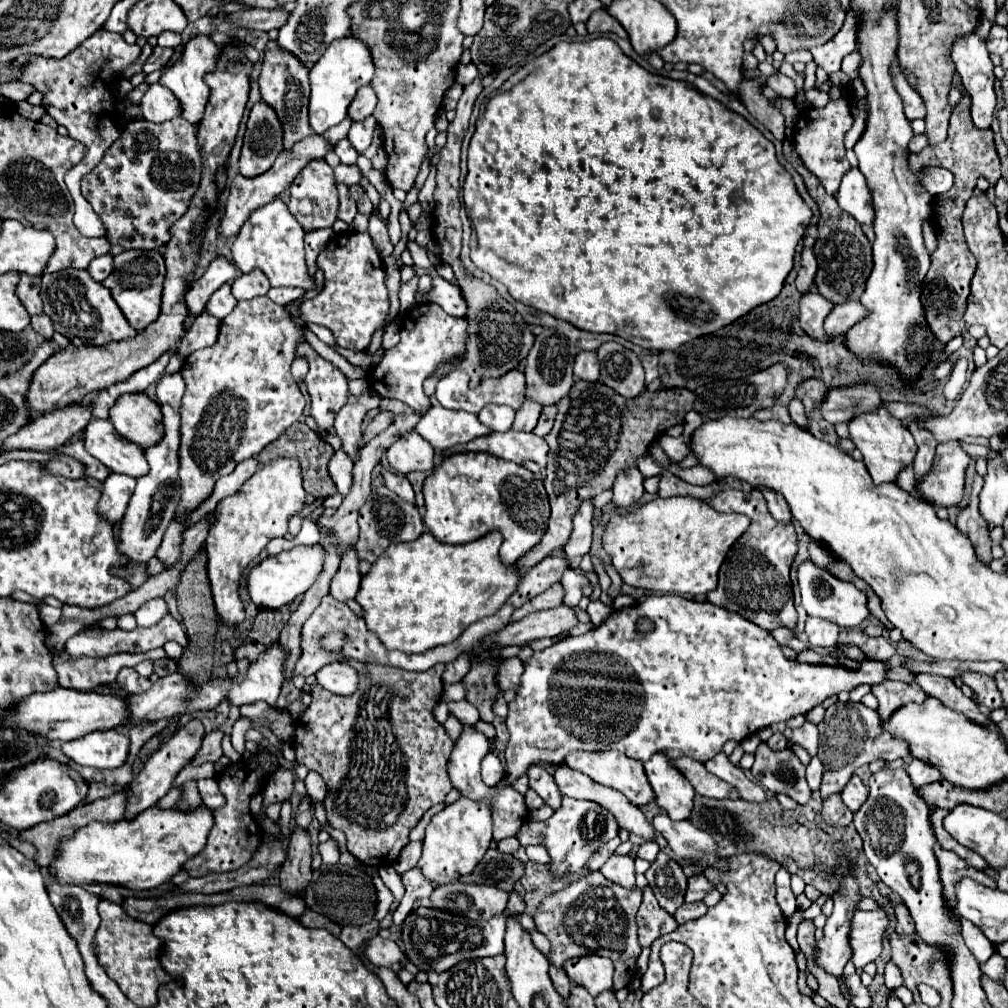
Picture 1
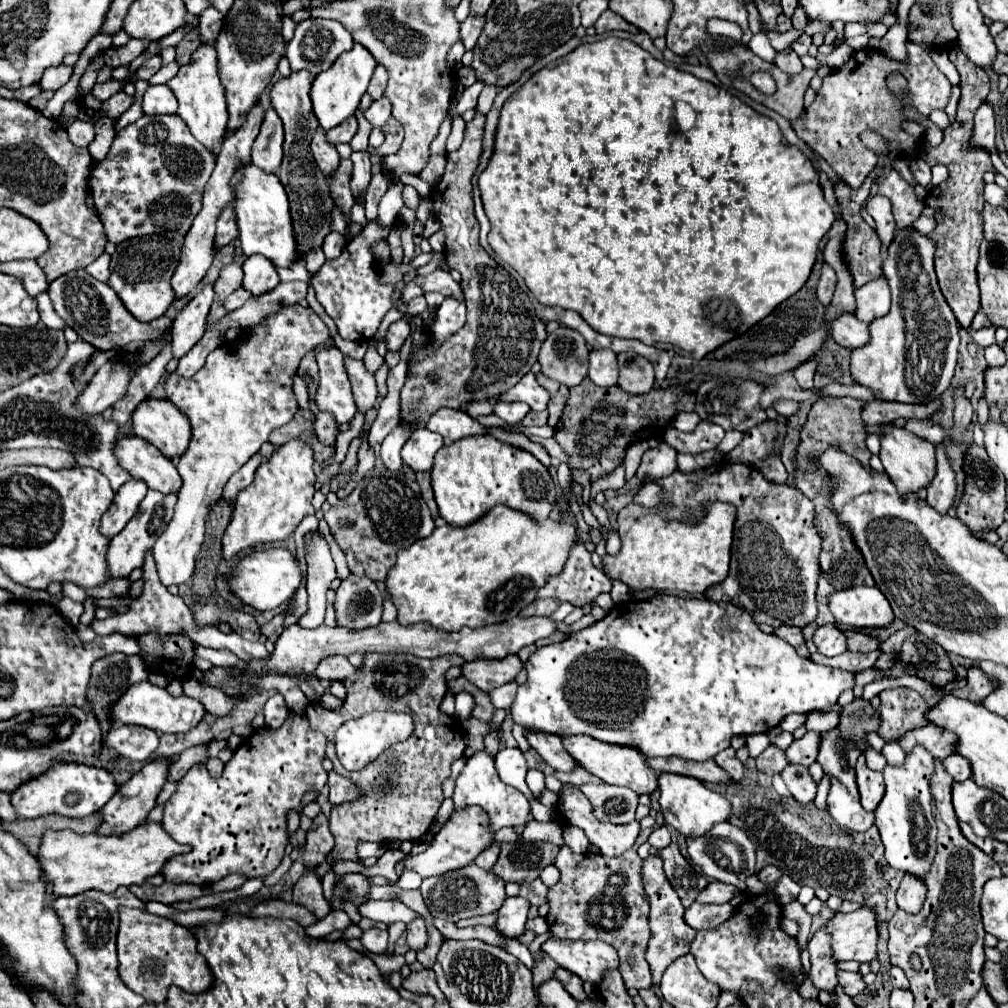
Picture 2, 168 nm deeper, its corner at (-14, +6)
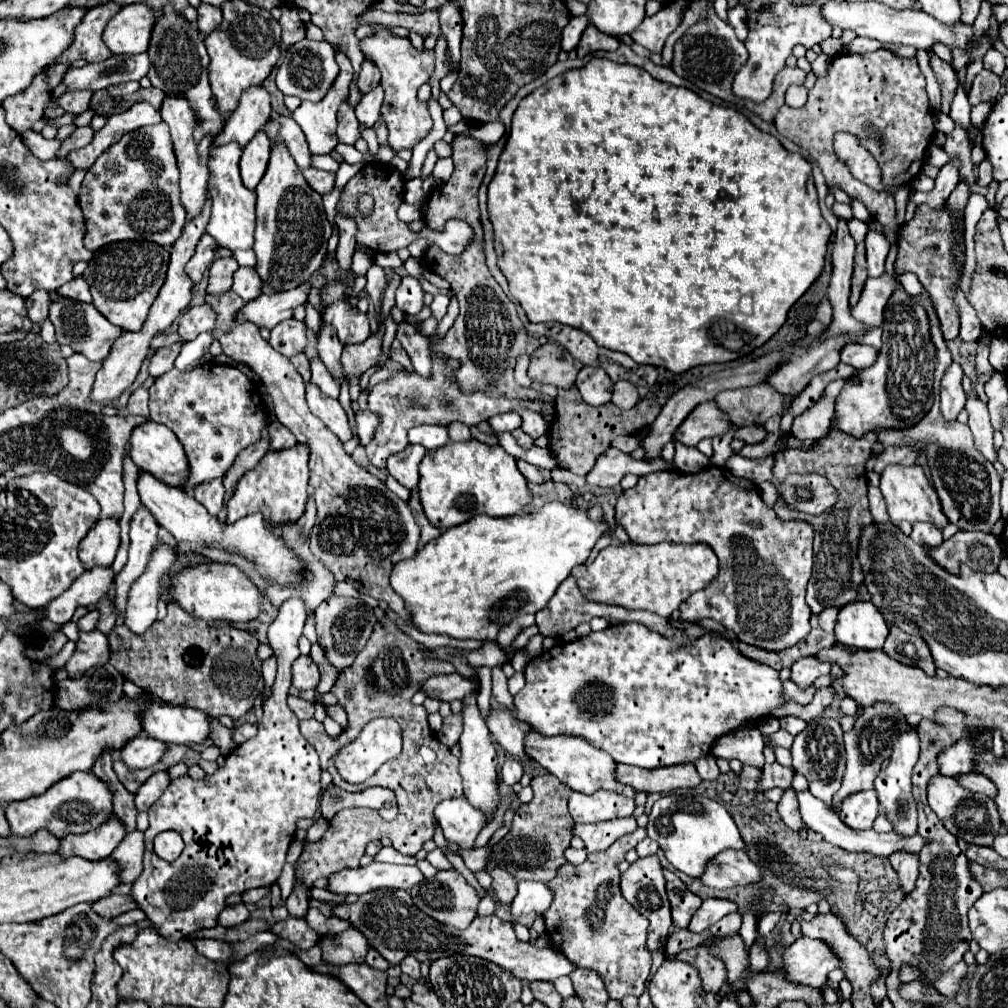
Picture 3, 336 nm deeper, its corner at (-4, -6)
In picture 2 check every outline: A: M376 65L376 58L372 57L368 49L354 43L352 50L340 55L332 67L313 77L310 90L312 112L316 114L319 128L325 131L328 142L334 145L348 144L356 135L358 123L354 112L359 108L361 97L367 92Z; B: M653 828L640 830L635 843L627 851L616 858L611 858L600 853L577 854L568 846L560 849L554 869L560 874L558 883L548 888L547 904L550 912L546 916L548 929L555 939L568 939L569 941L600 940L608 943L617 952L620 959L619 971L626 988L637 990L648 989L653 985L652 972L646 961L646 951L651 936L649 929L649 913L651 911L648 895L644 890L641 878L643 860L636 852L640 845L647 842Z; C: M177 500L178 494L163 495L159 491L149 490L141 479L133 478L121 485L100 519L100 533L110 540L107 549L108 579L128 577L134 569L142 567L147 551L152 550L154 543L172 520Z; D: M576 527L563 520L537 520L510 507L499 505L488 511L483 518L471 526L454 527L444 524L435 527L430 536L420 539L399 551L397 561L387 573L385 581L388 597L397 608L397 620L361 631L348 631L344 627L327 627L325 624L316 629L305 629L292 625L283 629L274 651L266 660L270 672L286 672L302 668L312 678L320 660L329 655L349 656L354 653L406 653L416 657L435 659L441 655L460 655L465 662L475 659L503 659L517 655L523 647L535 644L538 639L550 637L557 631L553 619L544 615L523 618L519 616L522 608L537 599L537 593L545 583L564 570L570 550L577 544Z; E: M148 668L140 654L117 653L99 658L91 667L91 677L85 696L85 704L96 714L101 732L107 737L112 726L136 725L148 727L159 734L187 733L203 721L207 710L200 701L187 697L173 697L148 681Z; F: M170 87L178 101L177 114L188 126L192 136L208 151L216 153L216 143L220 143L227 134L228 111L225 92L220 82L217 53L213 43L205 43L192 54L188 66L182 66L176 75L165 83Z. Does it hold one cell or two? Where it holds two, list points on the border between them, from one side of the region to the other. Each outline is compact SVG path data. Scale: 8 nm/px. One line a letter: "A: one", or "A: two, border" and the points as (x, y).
A: two, border (353, 115), (339, 123), (325, 131)
B: one
C: two, border (148, 489), (131, 519), (110, 540)
D: two, border (518, 616), (474, 629), (464, 626), (452, 633), (425, 621), (405, 625), (396, 620)
E: two, border (146, 680), (131, 685), (112, 704), (109, 717), (114, 724)
F: one

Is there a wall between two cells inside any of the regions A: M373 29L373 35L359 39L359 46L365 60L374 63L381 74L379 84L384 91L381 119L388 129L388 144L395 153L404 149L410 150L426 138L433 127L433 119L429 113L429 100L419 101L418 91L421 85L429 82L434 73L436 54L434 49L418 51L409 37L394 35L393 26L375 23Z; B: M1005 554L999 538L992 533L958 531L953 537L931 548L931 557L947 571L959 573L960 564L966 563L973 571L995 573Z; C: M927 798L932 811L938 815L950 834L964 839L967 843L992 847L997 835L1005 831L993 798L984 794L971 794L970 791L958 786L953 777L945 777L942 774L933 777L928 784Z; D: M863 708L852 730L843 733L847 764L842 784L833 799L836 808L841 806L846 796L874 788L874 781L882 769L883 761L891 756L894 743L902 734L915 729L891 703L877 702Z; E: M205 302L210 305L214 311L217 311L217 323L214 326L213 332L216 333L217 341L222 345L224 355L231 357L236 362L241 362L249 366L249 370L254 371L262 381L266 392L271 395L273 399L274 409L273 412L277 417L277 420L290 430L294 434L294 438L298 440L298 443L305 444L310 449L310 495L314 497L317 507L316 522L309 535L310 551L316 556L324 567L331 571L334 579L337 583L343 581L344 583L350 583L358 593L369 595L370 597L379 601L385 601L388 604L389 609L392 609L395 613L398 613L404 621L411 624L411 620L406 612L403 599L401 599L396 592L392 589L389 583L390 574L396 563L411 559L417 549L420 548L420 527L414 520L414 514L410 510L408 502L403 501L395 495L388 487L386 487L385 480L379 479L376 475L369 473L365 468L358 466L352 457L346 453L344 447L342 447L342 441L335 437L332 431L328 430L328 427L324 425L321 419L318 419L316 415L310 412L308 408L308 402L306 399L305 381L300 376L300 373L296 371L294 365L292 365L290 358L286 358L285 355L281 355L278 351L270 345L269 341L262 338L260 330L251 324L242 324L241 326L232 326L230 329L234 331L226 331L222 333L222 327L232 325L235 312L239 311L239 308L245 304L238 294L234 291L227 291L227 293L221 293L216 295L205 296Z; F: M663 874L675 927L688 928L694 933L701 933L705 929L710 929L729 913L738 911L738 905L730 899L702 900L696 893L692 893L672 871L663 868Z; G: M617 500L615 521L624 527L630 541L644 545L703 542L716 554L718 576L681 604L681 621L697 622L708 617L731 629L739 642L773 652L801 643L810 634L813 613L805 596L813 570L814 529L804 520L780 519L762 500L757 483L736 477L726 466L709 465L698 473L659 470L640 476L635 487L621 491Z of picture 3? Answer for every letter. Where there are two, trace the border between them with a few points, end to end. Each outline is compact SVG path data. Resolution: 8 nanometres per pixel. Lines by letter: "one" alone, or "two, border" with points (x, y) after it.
A: one
B: one
C: one
D: one
E: one
F: two, border (703, 900), (691, 915), (687, 924), (688, 927)
G: one

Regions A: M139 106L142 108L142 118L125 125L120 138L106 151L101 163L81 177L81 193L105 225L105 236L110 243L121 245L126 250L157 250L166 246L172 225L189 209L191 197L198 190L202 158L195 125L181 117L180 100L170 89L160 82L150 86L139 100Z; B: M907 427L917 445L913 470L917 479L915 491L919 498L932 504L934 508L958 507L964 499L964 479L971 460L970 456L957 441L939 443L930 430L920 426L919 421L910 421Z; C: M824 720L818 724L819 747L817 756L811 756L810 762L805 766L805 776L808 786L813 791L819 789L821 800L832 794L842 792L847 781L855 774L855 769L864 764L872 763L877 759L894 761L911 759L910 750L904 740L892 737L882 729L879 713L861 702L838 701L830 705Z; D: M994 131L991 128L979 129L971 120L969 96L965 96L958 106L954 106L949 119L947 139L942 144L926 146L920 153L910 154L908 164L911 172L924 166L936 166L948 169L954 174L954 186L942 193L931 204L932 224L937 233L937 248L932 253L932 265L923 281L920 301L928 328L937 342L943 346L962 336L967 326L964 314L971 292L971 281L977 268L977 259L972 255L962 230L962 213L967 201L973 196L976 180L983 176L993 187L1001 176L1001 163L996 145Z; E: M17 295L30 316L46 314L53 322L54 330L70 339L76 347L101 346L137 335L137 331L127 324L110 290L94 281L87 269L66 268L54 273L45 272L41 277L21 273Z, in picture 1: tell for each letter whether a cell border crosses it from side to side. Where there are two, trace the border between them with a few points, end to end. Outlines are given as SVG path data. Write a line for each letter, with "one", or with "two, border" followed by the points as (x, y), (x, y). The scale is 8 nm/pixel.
A: two, border (180, 116), (174, 116), (163, 122), (151, 122), (142, 118)
B: two, border (939, 443), (935, 447), (932, 463), (928, 471), (917, 479)
C: two, border (818, 756), (818, 760), (822, 764), (819, 788)
D: one
E: two, border (41, 277), (40, 297), (44, 313)

